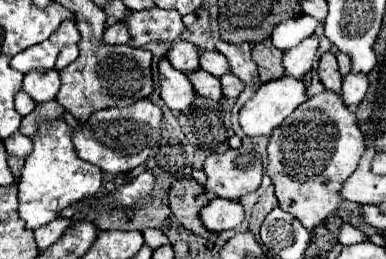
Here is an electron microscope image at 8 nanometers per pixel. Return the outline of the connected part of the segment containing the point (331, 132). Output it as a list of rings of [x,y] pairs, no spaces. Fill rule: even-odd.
[[[332,91],[310,97],[280,129],[272,131],[268,143],[268,175],[274,183],[280,209],[292,213],[308,231],[340,209],[344,181],[356,171],[364,155],[364,133],[358,127],[354,111]]]

